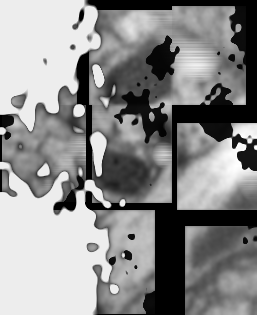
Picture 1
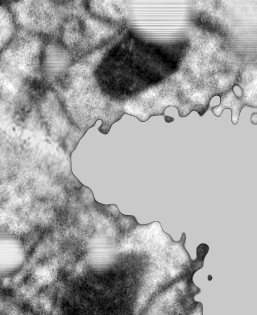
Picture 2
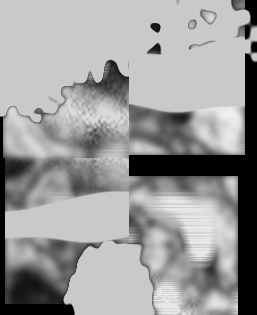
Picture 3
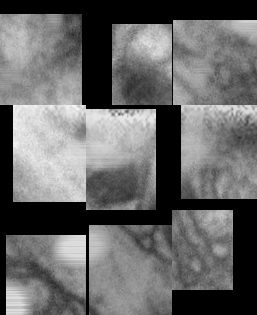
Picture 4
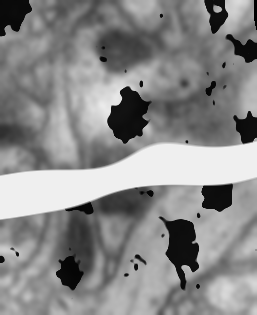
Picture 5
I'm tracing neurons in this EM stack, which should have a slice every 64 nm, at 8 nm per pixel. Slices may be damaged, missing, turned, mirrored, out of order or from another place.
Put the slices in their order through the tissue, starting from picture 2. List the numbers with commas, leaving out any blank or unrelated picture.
2, 3, 1, 4, 5

